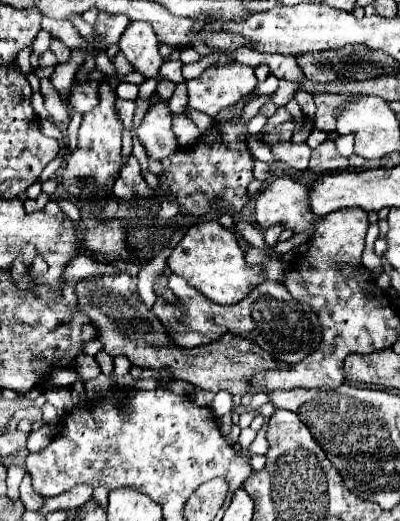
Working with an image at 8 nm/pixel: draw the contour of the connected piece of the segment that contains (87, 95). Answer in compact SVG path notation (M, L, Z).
M92 80L92 82L86 82L82 86L74 86L72 88L70 106L76 112L80 112L80 114L90 112L98 104L98 88L100 88L100 82L102 80Z

